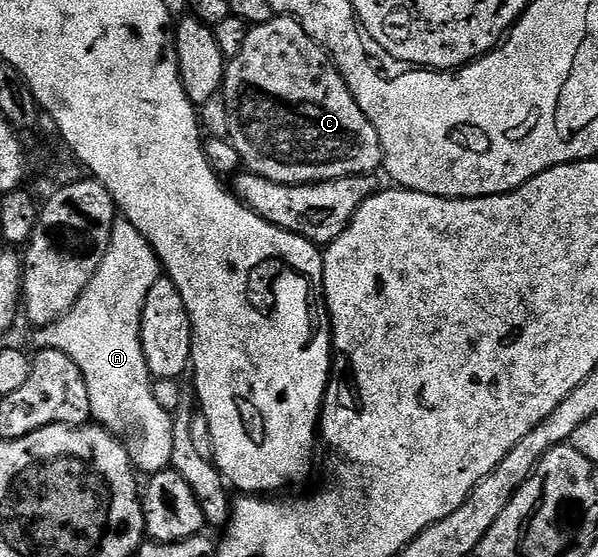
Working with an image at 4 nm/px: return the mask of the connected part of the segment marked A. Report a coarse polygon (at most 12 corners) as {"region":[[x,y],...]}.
{"region":[[119,215],[50,330],[140,474],[172,468],[141,331],[159,257]]}

